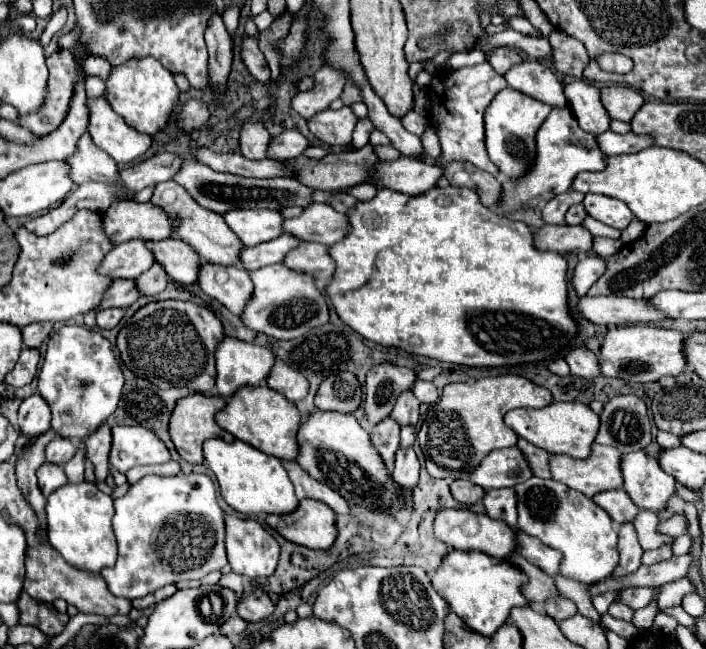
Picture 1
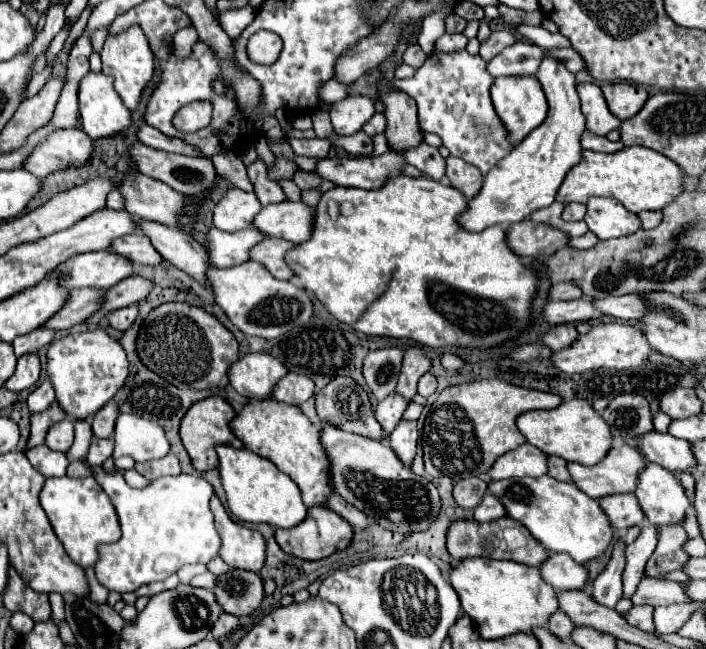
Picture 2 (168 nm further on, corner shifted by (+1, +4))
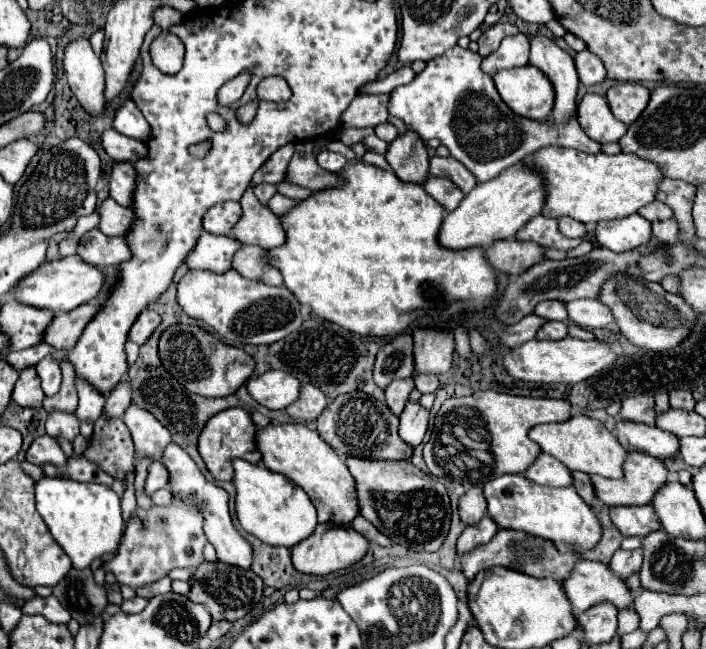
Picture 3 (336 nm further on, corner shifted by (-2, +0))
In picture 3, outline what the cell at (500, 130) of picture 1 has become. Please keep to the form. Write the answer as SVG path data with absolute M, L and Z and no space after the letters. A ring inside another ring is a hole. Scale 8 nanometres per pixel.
M527 64L523 68L509 68L495 72L493 82L503 102L521 116L535 120L547 120L553 112L555 90L551 80L539 72L539 68Z

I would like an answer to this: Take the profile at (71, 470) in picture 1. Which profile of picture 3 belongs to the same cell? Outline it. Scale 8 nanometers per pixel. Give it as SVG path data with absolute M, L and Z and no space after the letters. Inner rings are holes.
M77 384L77 392L79 392L79 406L75 410L79 420L97 420L99 414L103 412L105 406L105 396L99 396L99 392L95 392L95 388L91 388L91 384Z

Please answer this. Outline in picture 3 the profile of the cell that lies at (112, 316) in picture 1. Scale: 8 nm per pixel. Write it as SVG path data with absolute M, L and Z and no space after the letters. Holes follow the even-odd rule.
M145 310L141 312L141 316L137 318L137 322L133 324L131 332L129 332L129 340L133 340L135 344L143 346L151 334L155 332L155 328L161 324L161 316L155 310Z

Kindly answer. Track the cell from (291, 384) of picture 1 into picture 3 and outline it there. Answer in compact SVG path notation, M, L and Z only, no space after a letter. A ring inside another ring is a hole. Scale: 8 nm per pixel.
M305 384L301 390L301 398L287 408L287 414L303 424L315 422L321 412L329 406L329 398L313 384Z

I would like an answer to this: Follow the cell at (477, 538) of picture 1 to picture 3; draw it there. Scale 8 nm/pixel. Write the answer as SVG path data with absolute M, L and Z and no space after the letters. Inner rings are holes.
M499 530L497 536L491 540L491 544L479 546L475 552L461 558L461 572L469 580L473 580L479 570L487 570L491 566L503 566L503 568L509 568L509 570L529 574L533 578L551 576L553 580L563 582L571 574L571 568L575 566L577 560L579 560L577 552L559 552L555 548L555 544L551 544L551 542L547 542L543 538L527 536L525 532L515 532L515 530Z

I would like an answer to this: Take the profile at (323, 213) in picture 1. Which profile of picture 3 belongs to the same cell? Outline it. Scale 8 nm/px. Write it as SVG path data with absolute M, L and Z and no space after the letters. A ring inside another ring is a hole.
M250 184L241 198L243 216L239 224L231 230L239 244L255 244L261 248L277 248L285 244L285 232L281 228L279 216L275 216L267 206L259 204Z

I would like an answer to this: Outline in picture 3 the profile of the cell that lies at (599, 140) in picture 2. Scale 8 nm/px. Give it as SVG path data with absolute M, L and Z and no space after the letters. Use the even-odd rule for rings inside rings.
M455 46L443 56L427 62L425 70L415 76L407 86L391 92L389 114L403 120L409 130L415 130L421 140L439 138L455 160L459 160L477 182L487 182L499 176L509 166L521 162L525 156L543 146L567 146L587 154L601 152L601 144L591 140L579 126L577 118L565 122L531 120L511 112L501 100L493 78L481 70L481 56L469 48Z

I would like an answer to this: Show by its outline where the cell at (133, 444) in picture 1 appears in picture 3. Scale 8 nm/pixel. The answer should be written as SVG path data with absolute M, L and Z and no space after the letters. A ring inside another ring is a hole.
M135 404L127 408L121 420L125 422L125 426L133 436L137 456L151 456L153 460L159 460L163 454L163 448L171 442L169 430L159 420L155 420L151 412Z

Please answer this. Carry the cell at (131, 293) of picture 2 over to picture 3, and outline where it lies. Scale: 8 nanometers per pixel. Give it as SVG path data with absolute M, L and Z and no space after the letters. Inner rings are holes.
M83 304L71 312L59 312L53 316L47 332L43 332L43 342L51 344L53 350L71 350L75 348L83 328L95 316L99 306Z

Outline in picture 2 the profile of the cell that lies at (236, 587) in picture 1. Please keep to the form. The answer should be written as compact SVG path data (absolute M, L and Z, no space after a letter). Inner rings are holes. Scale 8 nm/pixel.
M212 572L200 574L200 576L196 576L196 578L192 580L192 586L202 586L202 588L212 590L212 588L216 588L216 576L214 576Z

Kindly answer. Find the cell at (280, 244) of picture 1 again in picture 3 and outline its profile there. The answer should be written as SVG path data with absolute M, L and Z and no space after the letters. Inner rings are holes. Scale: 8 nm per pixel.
M203 232L197 240L197 246L189 252L185 264L189 270L209 270L223 274L231 268L231 258L239 250L239 242L231 236L215 236Z

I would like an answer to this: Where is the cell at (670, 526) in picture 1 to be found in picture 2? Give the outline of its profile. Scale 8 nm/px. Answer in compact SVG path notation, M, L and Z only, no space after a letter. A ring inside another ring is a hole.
M648 524L642 528L640 536L626 546L626 570L624 570L624 598L632 598L638 582L644 576L644 566L648 556L654 552L658 542L658 528Z

